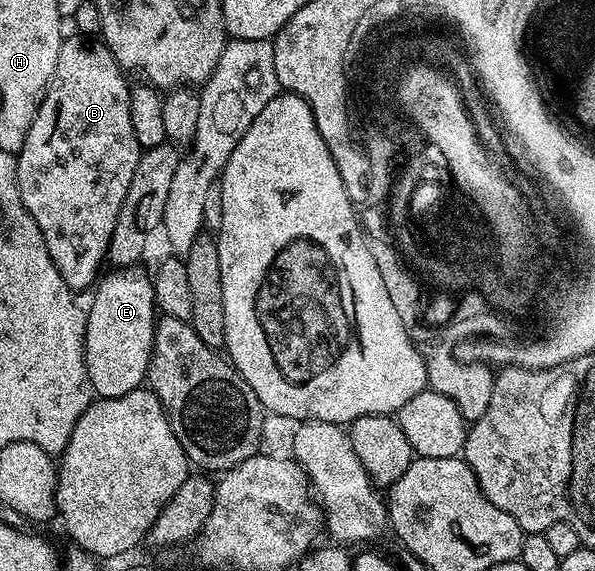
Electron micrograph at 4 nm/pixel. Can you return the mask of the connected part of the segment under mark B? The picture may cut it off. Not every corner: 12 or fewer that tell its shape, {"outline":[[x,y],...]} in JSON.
{"outline":[[62,39],[19,198],[92,289],[143,151],[104,40]]}

